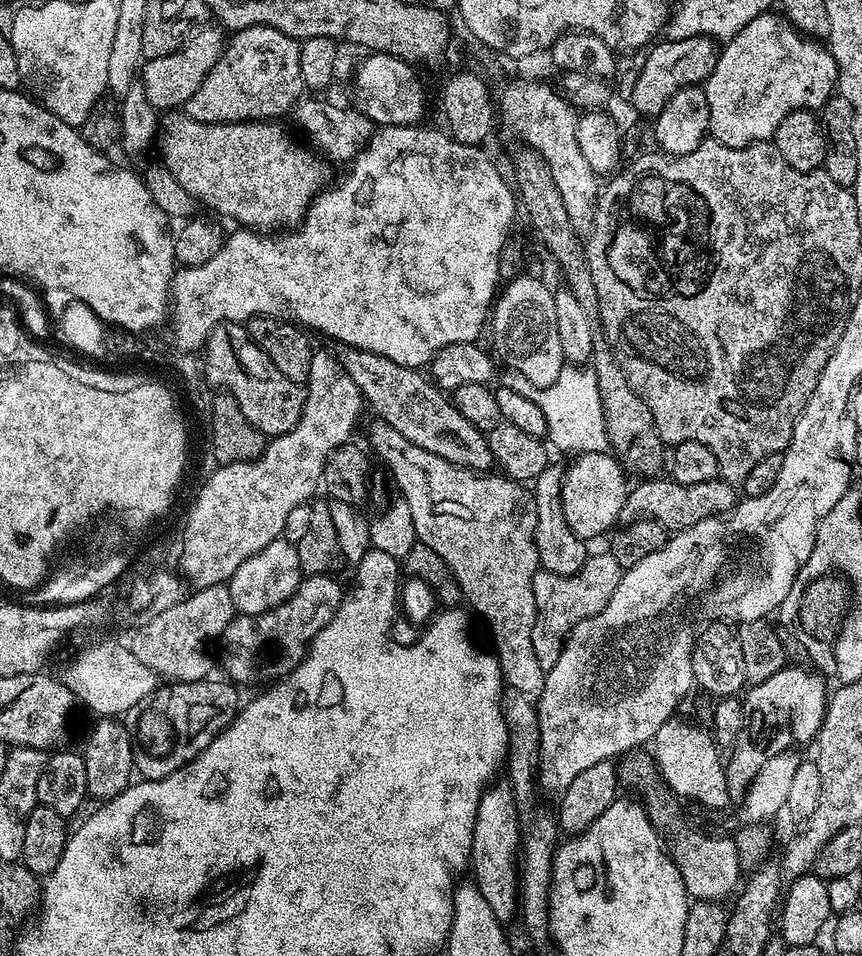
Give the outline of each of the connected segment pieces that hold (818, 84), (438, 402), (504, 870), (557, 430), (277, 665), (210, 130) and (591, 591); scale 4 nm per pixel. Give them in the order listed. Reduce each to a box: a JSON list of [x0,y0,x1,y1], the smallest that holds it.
[[703,10,836,148],[339,346,493,474],[471,782,522,922],[498,366,608,452],[218,574,342,686],[158,110,329,234],[532,554,621,637]]

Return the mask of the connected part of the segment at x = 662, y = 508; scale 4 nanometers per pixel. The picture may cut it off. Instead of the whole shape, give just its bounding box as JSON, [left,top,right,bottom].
[619,478,738,531]

